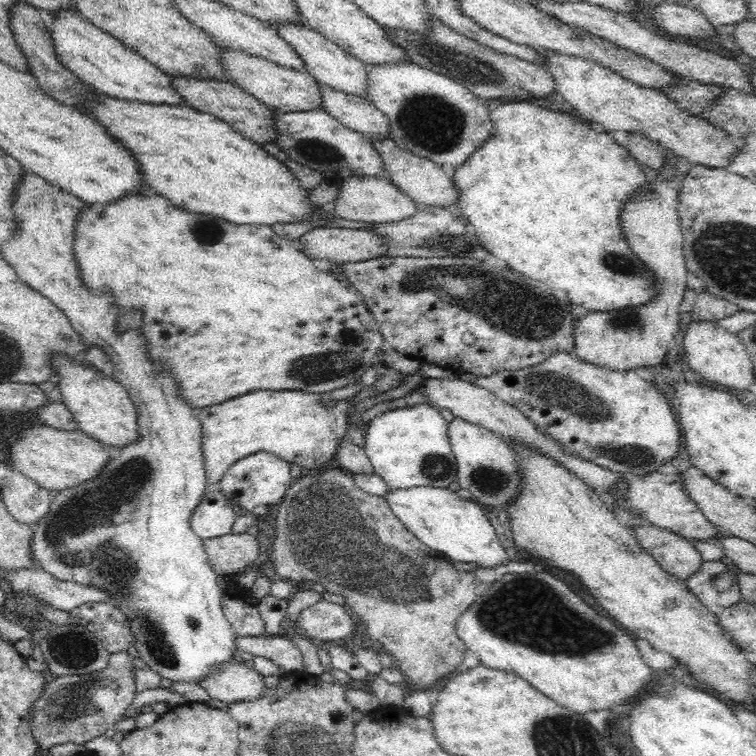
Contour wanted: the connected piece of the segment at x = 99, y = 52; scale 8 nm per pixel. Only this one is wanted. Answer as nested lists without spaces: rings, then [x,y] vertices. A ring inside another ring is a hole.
[[[60,9],[53,16],[46,15],[58,60],[96,92],[142,104],[186,106],[176,89],[172,89],[170,75],[162,72],[137,52],[126,48],[125,43],[101,31],[76,11]]]

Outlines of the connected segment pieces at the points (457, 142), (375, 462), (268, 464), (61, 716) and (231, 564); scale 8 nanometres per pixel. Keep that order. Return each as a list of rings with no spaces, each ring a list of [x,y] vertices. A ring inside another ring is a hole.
[[[386,63],[368,65],[368,92],[365,98],[382,112],[390,122],[389,138],[400,148],[440,166],[449,164],[459,167],[468,162],[472,152],[494,132],[487,100],[480,100],[472,91],[455,80],[422,68],[414,63]]]
[[[428,403],[397,408],[375,416],[362,428],[364,431],[363,449],[368,460],[371,460],[372,468],[375,468],[375,474],[380,476],[390,489],[404,490],[423,486],[448,488],[451,482],[457,480],[457,460],[451,449],[447,424],[439,409]]]
[[[255,452],[231,464],[222,480],[216,483],[215,489],[233,504],[238,504],[242,511],[253,515],[266,514],[276,508],[294,479],[290,475],[290,465],[291,463],[271,452]]]
[[[127,651],[115,652],[109,661],[108,668],[98,672],[48,678],[43,691],[30,708],[29,717],[32,738],[42,750],[66,742],[84,744],[103,735],[108,728],[114,728],[124,718],[136,693],[134,665]]]
[[[248,532],[208,538],[203,547],[207,552],[207,562],[216,572],[228,576],[242,573],[260,556],[258,539]]]

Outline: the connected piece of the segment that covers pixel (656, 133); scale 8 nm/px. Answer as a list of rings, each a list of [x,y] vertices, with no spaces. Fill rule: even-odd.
[[[537,49],[544,57],[543,67],[553,76],[556,92],[572,106],[581,120],[595,123],[604,132],[626,131],[642,133],[668,153],[691,165],[726,168],[742,150],[741,143],[726,131],[709,124],[700,116],[688,115],[656,89],[642,87],[622,75],[591,60],[561,55],[546,49]]]

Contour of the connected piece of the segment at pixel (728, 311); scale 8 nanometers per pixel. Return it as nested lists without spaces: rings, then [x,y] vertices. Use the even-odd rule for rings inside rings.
[[[697,293],[695,296],[694,306],[688,316],[692,321],[712,321],[716,323],[728,316],[732,316],[741,308],[737,304],[732,304],[727,300],[718,298],[712,293]]]

